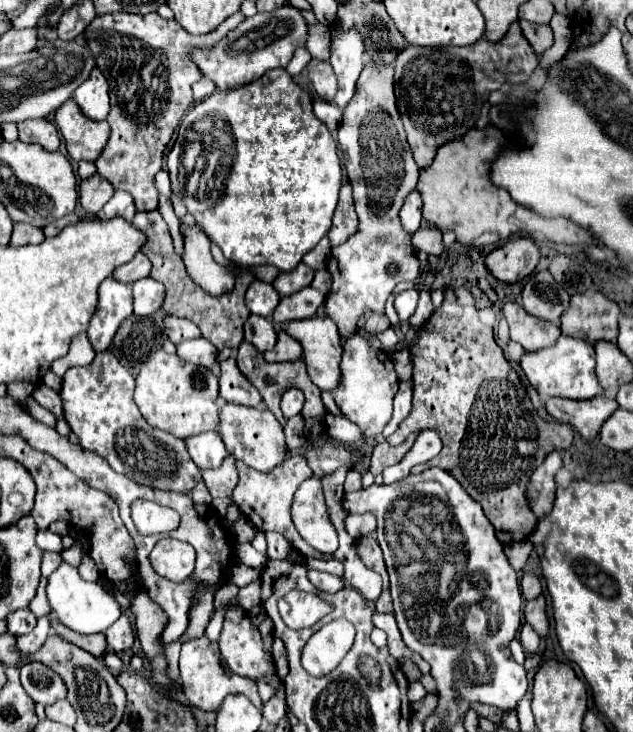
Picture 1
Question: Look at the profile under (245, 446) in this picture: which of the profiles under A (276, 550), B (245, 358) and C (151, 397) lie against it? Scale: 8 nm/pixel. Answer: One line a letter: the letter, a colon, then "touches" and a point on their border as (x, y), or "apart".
A: apart
B: touches (273, 414)
C: touches (218, 415)

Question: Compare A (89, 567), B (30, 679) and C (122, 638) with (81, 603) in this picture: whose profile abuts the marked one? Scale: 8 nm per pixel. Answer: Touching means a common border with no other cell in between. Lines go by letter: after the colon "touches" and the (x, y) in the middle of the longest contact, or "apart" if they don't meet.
A: touches (84, 579)
B: apart
C: touches (112, 624)

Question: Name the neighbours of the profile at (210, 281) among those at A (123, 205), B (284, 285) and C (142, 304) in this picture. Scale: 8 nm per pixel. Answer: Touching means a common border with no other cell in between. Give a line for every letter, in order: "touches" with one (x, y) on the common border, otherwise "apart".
A: apart
B: apart
C: apart

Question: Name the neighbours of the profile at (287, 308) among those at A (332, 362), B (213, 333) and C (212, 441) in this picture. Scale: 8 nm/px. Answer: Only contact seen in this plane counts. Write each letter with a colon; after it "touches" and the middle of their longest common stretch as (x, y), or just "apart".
A: touches (296, 319)
B: apart
C: apart

